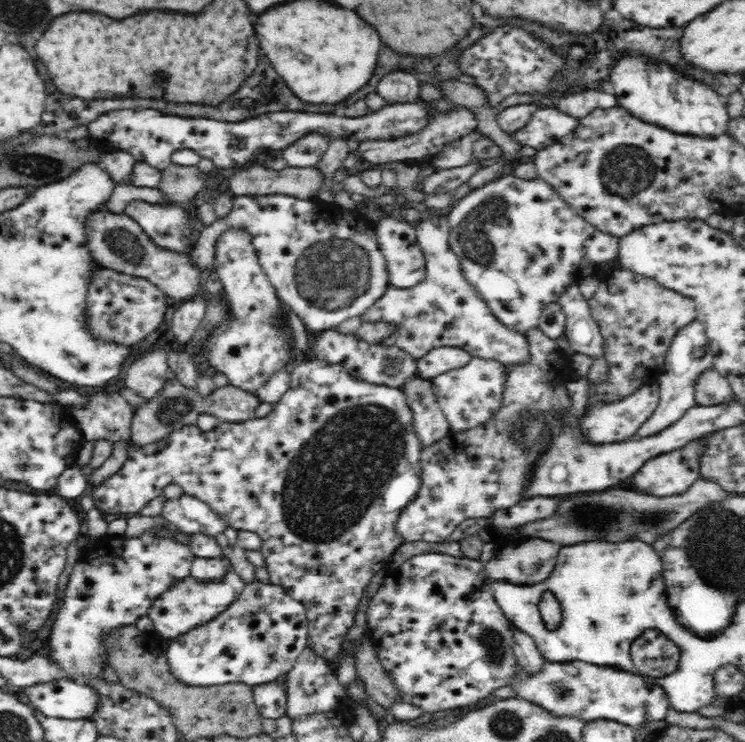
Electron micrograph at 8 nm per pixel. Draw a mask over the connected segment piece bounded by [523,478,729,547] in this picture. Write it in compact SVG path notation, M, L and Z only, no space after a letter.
M700 478L691 488L682 494L655 497L646 493L630 490L606 490L590 496L572 496L568 502L560 504L558 512L544 521L532 522L523 527L528 539L542 539L564 546L590 542L592 539L604 539L605 542L628 542L628 538L640 538L641 542L653 546L657 538L668 534L674 527L680 526L694 511L700 510L707 502L727 497L720 483L712 478Z

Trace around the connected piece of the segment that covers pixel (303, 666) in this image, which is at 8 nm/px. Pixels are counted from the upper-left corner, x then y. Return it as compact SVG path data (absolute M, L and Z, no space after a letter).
M310 647L304 648L299 654L294 668L288 672L286 680L287 714L293 722L306 718L311 714L333 711L339 706L342 696L346 696L346 689L338 682L338 677L329 666L330 662L318 656Z

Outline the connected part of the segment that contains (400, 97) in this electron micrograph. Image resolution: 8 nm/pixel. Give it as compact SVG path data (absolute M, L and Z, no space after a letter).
M392 72L380 80L376 93L388 105L412 103L418 101L421 86L422 84L408 72Z

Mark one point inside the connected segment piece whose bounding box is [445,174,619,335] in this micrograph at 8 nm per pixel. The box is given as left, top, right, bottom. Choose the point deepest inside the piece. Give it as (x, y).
(519, 244)

